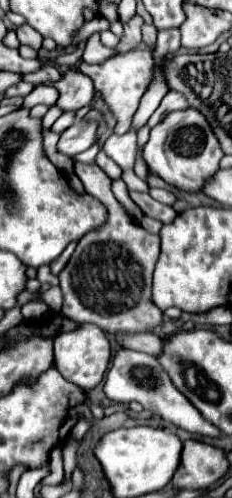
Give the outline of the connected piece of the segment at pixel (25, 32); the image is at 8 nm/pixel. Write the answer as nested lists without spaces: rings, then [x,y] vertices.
[[[20,25],[16,29],[16,35],[18,35],[18,41],[22,45],[28,45],[28,47],[32,47],[36,51],[42,47],[42,35],[36,29],[32,29],[30,25]]]

